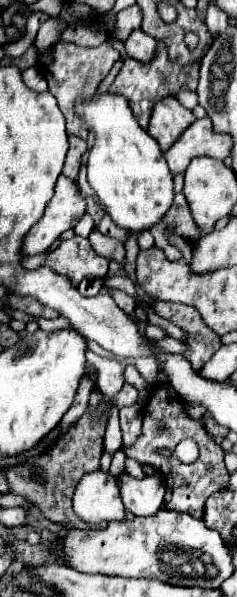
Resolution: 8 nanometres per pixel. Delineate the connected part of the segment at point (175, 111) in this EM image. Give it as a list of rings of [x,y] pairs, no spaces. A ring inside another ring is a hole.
[[[169,96],[155,104],[147,132],[159,142],[161,150],[165,152],[169,146],[173,146],[173,140],[177,140],[193,122],[193,112],[183,108],[175,96]]]

